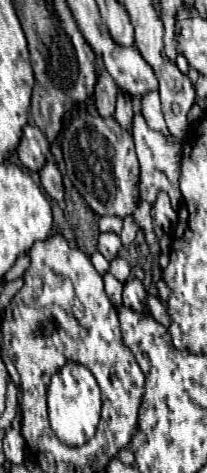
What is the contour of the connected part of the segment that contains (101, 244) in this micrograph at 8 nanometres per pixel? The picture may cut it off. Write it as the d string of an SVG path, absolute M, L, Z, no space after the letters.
M102 233L102 235L98 237L98 251L100 251L108 261L112 261L112 259L118 257L120 251L122 251L122 241L120 241L120 237L118 237L116 233Z

